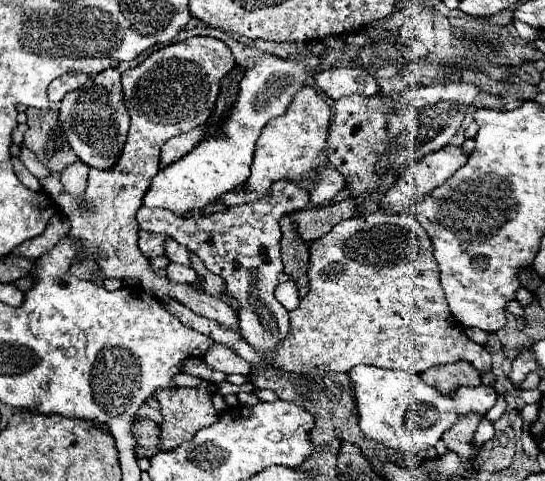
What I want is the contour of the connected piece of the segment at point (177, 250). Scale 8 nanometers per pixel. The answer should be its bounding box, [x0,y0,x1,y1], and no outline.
[164,239,190,265]

